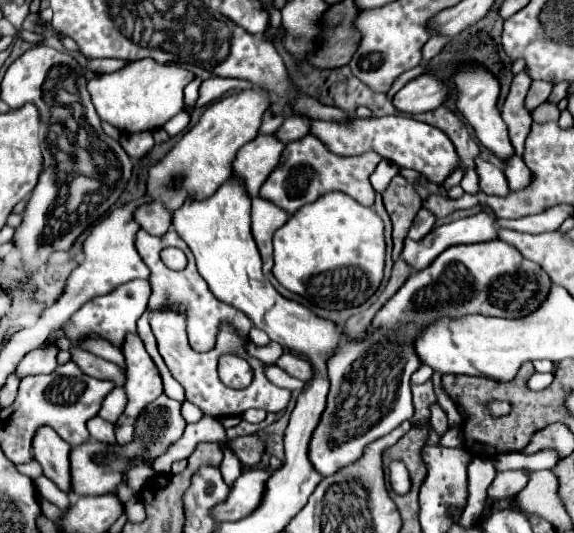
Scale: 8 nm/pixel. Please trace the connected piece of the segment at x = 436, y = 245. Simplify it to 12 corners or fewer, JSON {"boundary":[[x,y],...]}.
{"boundary":[[496,217],[440,225],[422,241],[406,239],[402,257],[418,271],[448,247],[492,241]]}

